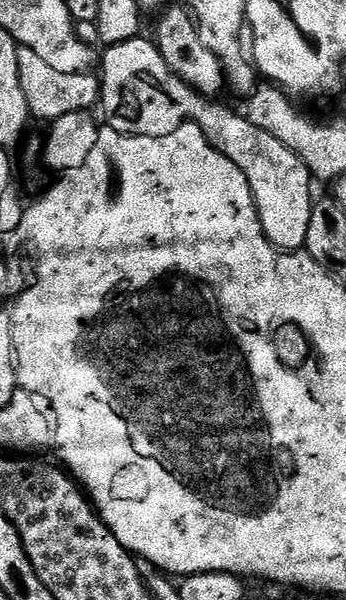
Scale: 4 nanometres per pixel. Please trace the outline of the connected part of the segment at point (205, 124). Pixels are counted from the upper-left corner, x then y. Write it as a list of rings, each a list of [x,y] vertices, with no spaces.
[[[139,37],[132,41],[122,42],[120,45],[106,47],[104,55],[100,57],[100,82],[102,94],[100,96],[100,109],[104,111],[106,125],[116,129],[121,135],[162,137],[174,133],[180,125],[193,122],[201,128],[209,139],[215,151],[228,157],[230,161],[248,179],[252,189],[253,199],[257,205],[257,213],[260,217],[262,231],[268,237],[274,247],[291,253],[305,248],[308,226],[311,221],[311,209],[314,204],[312,197],[312,185],[314,179],[306,165],[294,153],[283,145],[281,141],[270,135],[260,127],[256,127],[245,114],[236,113],[222,102],[200,94],[194,87],[188,86],[184,80],[167,65],[164,57],[160,54],[157,44],[149,38]]]

